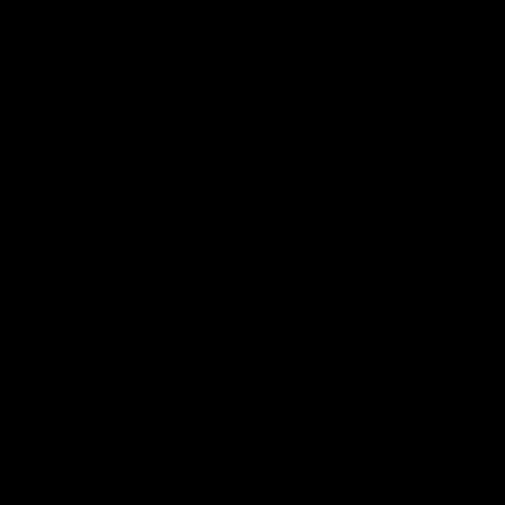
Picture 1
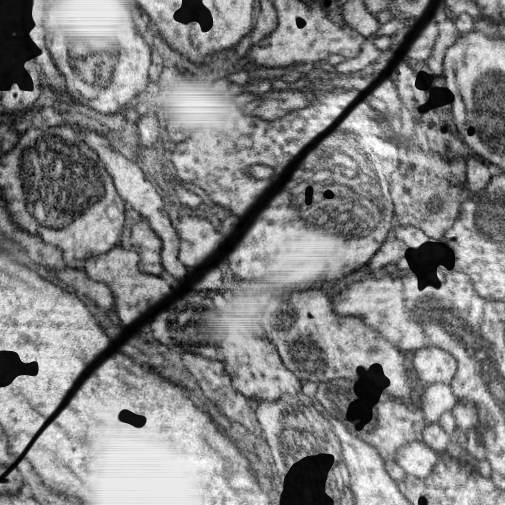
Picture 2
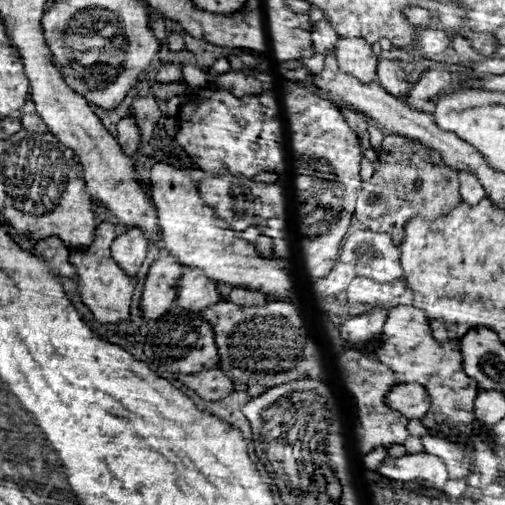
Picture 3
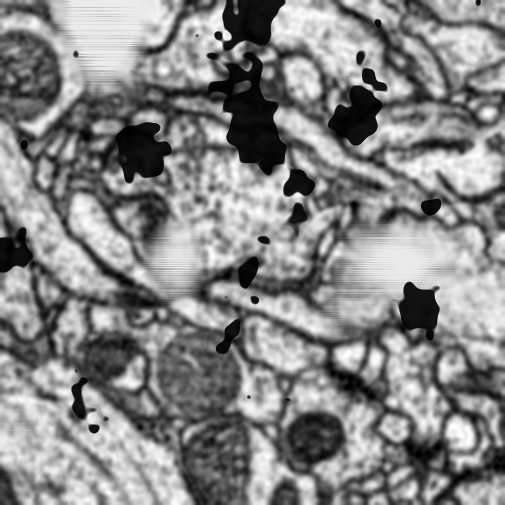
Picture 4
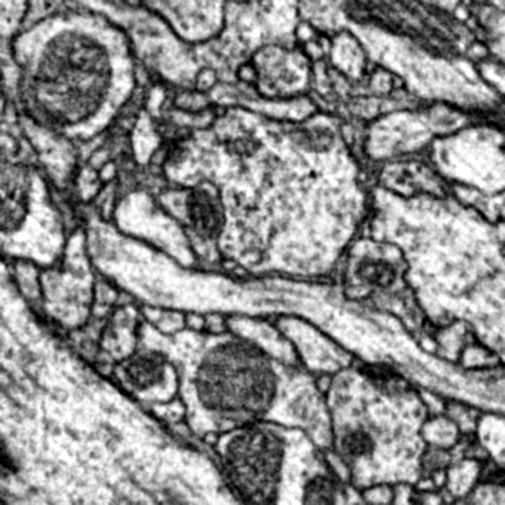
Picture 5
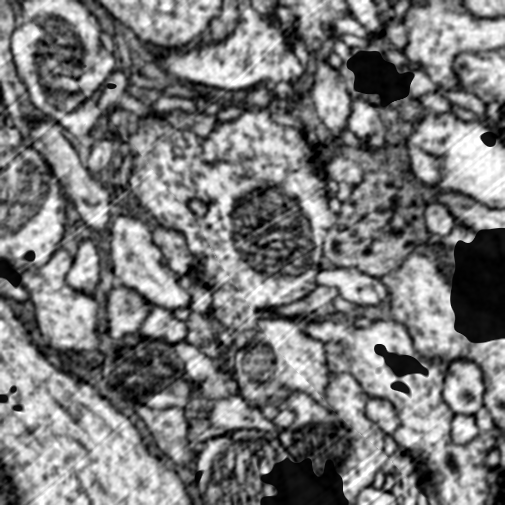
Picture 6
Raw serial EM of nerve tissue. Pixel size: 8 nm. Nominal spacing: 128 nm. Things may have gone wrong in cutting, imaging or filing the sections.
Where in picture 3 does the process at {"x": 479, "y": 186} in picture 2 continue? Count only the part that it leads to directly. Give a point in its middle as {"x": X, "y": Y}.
{"x": 472, "y": 192}

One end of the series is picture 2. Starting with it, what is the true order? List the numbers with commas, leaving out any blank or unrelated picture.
2, 6, 3, 4, 5

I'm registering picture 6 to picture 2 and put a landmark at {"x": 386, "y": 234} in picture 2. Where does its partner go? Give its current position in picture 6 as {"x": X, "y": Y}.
{"x": 324, "y": 284}

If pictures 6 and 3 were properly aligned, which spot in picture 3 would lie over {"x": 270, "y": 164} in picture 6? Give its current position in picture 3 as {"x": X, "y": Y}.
{"x": 308, "y": 130}

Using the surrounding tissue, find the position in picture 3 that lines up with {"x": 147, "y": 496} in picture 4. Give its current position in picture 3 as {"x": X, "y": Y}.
{"x": 214, "y": 472}

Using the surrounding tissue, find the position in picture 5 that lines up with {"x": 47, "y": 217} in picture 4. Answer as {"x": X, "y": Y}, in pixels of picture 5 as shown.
{"x": 103, "y": 216}

